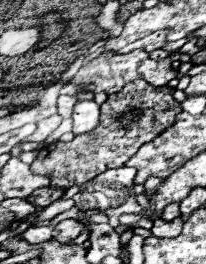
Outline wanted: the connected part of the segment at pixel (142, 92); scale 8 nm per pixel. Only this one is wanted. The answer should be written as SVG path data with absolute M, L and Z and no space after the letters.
M134 80L126 84L122 92L110 94L102 104L98 128L76 136L72 142L54 142L40 148L30 170L34 170L34 174L48 176L52 188L68 190L70 186L80 186L96 178L108 168L124 166L142 144L154 140L162 130L172 126L174 118L182 112L180 102L174 100L172 92L174 90L168 86L156 88L146 80Z

